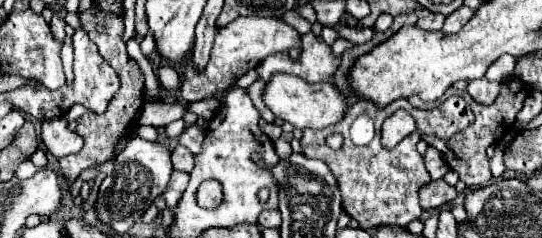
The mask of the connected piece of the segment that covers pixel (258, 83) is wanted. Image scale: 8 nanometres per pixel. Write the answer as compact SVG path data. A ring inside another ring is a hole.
M256 79L250 87L246 87L246 93L248 93L248 97L252 99L254 107L260 111L262 119L268 121L268 123L272 123L272 121L274 121L274 115L270 115L270 109L262 103L262 87L264 87L264 85L266 85L266 83L264 83L262 79Z

